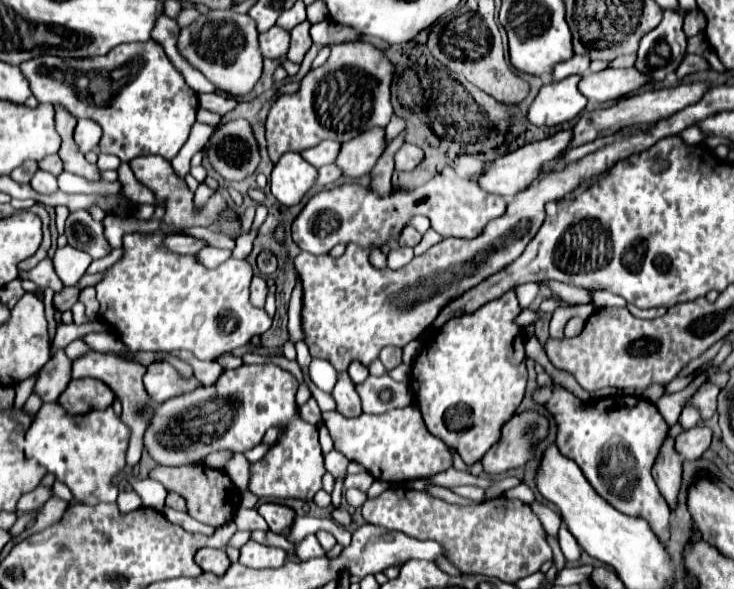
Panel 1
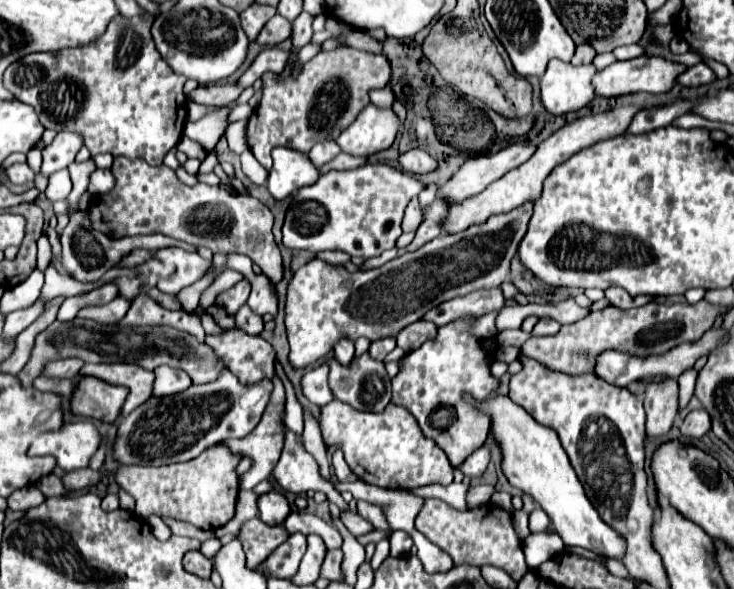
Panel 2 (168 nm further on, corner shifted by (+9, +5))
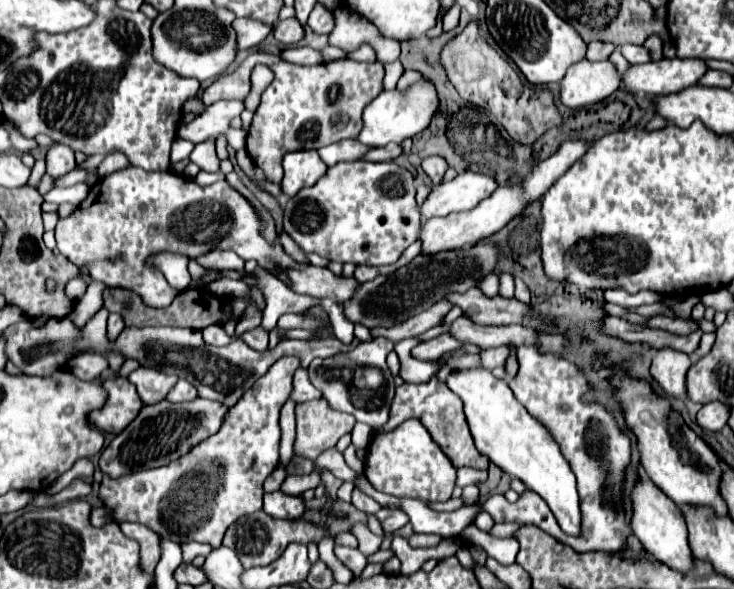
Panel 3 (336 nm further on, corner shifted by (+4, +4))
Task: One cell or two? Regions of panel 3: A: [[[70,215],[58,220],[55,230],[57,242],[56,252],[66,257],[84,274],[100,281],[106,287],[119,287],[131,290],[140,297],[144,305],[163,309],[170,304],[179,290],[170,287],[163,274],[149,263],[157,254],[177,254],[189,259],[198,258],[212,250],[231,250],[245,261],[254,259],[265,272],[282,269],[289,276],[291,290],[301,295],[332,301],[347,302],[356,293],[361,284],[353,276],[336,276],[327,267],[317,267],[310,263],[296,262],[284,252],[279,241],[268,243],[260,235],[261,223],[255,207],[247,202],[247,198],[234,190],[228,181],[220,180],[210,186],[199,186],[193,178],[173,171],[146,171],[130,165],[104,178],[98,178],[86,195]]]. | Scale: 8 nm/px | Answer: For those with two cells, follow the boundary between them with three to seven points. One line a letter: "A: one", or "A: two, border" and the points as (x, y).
A: one

